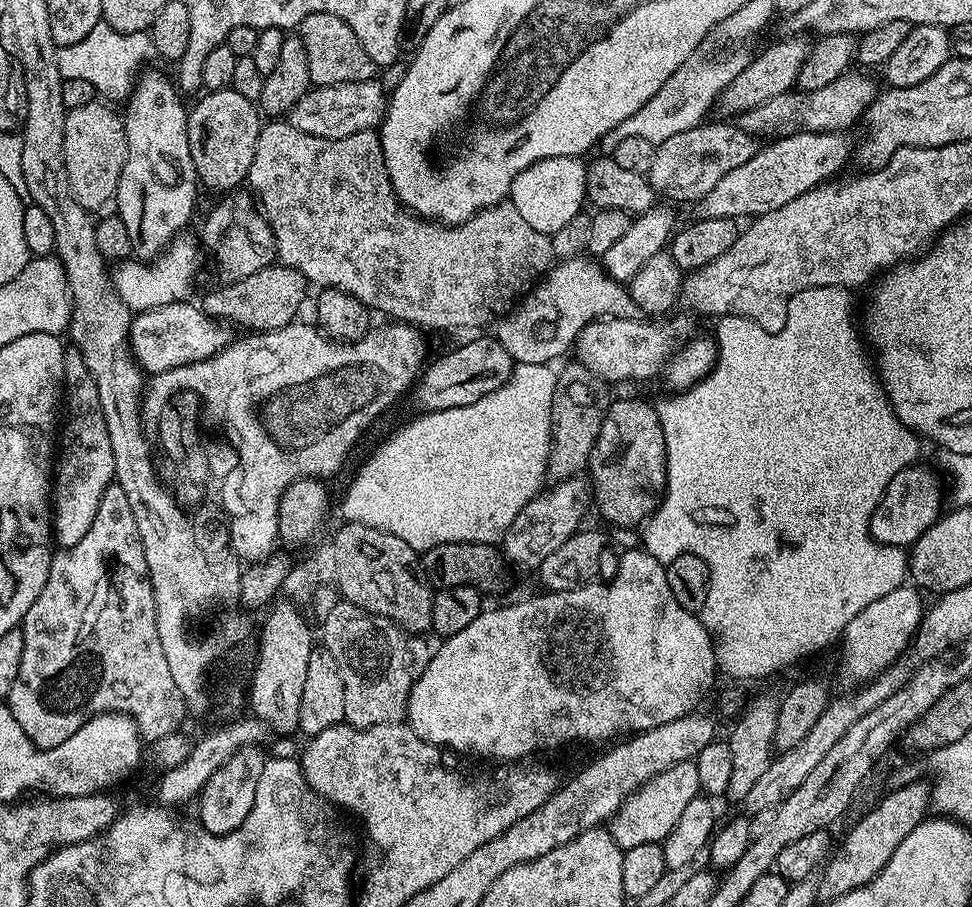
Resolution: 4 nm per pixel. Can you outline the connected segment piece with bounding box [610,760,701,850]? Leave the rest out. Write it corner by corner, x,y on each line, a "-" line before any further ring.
687,760
678,762
662,774
658,774
650,782
646,782
641,788
632,792
622,802
610,821
610,831
614,842
618,842
621,850
630,846
642,846
645,842
659,844
678,826
678,818
682,818
689,802
701,795
700,783
698,782
698,766
695,762

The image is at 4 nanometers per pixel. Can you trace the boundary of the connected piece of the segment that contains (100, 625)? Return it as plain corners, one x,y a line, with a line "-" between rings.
112,483
102,494
102,502
98,502
98,514
94,514
94,526
82,537
82,542
74,542
74,546
60,548
52,557
50,574
46,578
46,586
42,586
42,594
34,598
34,606
24,616
22,621
24,645
22,646
22,666
18,666
18,678
6,698
8,709
18,718
18,726
34,742
38,748
53,748
74,730
78,730
86,722
90,722
96,716
107,712
120,712
123,716
129,716
138,726
141,741
155,742
166,738
171,732
177,731
186,717
184,699
178,694
178,685
170,674
170,665
166,662
166,653
162,650
162,641
158,638
158,626
156,625
156,611
154,610
154,590
150,586
150,574
146,566
146,554
142,550
142,538
138,534
138,522
134,522
134,510
130,510
130,501
122,486

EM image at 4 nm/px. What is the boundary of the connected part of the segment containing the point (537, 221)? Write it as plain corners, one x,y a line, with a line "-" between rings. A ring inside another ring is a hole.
563,156
539,160
514,178
508,195
509,201
534,230
552,235
562,230
583,209
587,199
586,172
587,165
579,157

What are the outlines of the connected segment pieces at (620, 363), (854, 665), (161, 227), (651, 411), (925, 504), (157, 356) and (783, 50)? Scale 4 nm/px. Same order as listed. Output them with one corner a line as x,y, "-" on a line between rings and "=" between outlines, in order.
691,315
675,316
663,322
653,322
648,318
642,321
631,321
625,318
597,319
586,325
578,334
574,345
575,359
582,366
586,366
586,370
593,376
605,382
642,380
654,375
655,372
657,375
672,359
672,355
692,339
697,331
=
901,586
854,614
838,644
841,674
846,679
853,680
853,685
860,686
875,680
881,672
897,663
903,657
900,655
909,651
912,638
916,635
916,627
925,614
926,603
924,604
923,598
925,599
915,587
=
145,71
133,85
124,109
126,162
119,176
114,205
130,235
133,255
145,262
156,259
188,224
196,208
198,181
190,158
188,114
177,85
158,72
=
613,399
606,410
598,442
594,442
592,456
588,460
587,471
590,475
590,487
594,497
594,508
601,512
612,524
620,528
632,528
643,525
656,510
664,494
664,483
668,481
666,470
666,446
662,438
662,424
655,407
644,400
=
917,462
910,468
898,470
898,474
894,474
894,478
890,478
890,486
886,486
886,490
882,494
882,498
878,502
878,506
874,510
874,514
868,523
868,532
879,544
889,544
895,548
907,549
917,540
923,532
928,529
932,523
940,519
942,515
942,507
944,496
946,500
946,492
940,489
940,480
928,468
923,468
923,463
=
192,302
167,304
133,315
130,347
141,369
145,373
155,374
217,356
230,343
228,331
227,323
208,316
203,307
196,305
195,308
=
800,34
785,35
785,40
764,48
751,57
749,64
728,86
718,99
718,108
725,112
725,117
736,118
746,110
754,110
770,98
787,96
796,88
798,70
802,70
802,62
806,62
806,54
810,47
809,41

